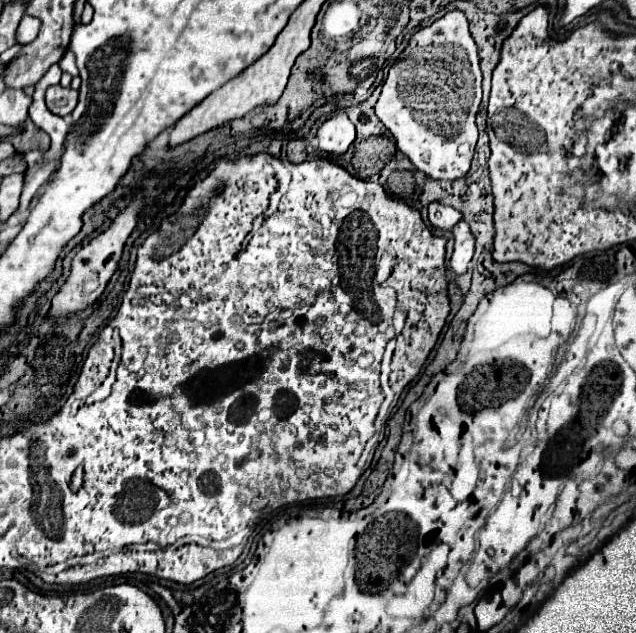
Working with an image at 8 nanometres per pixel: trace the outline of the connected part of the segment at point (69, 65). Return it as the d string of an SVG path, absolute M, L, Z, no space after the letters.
M68 50L66 54L64 54L64 58L60 60L60 68L64 70L64 72L68 72L68 74L72 74L72 76L78 76L78 68L76 68L76 58L74 58L74 54Z

